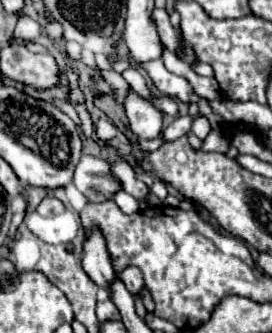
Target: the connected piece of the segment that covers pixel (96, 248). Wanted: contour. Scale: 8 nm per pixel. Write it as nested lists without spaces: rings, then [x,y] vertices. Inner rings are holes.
[[[92,229],[92,233],[88,233],[86,241],[84,241],[84,259],[82,259],[82,267],[84,271],[90,275],[90,279],[94,283],[98,283],[100,287],[108,287],[108,283],[114,279],[114,269],[108,257],[108,249],[104,245],[104,235],[100,233],[100,229]]]

